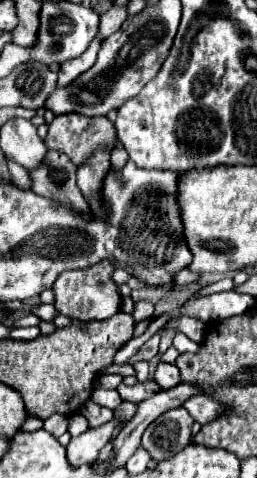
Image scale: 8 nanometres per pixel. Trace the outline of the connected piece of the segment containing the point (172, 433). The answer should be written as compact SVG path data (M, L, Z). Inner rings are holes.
M184 407L170 409L146 427L142 447L150 451L154 461L170 459L190 443L192 423L194 419Z

